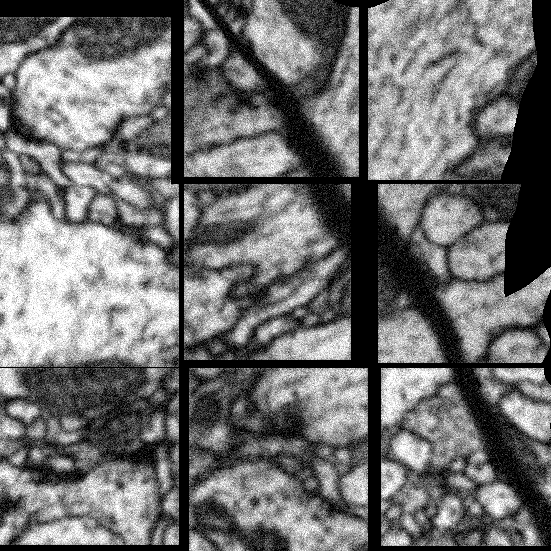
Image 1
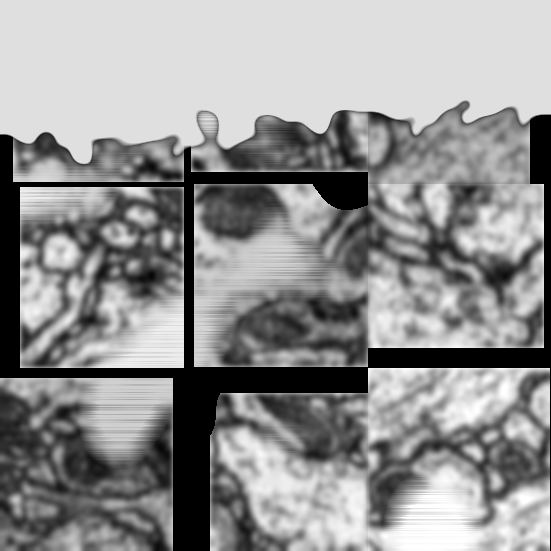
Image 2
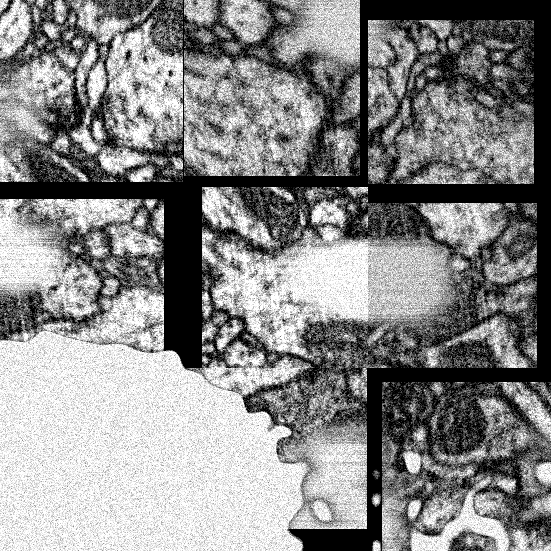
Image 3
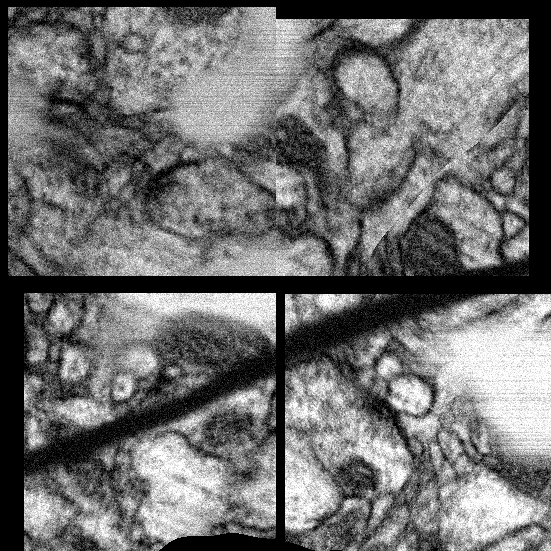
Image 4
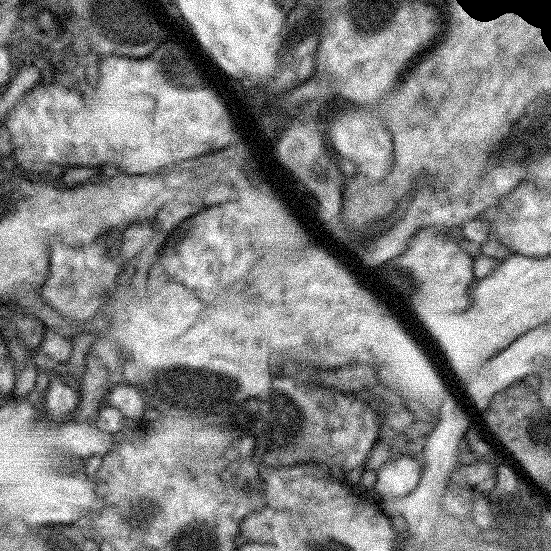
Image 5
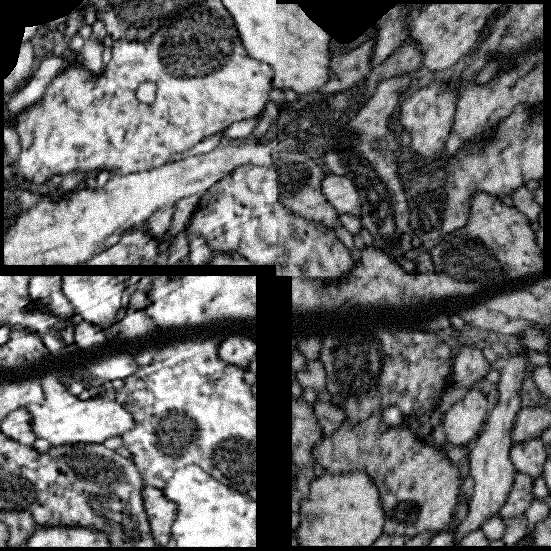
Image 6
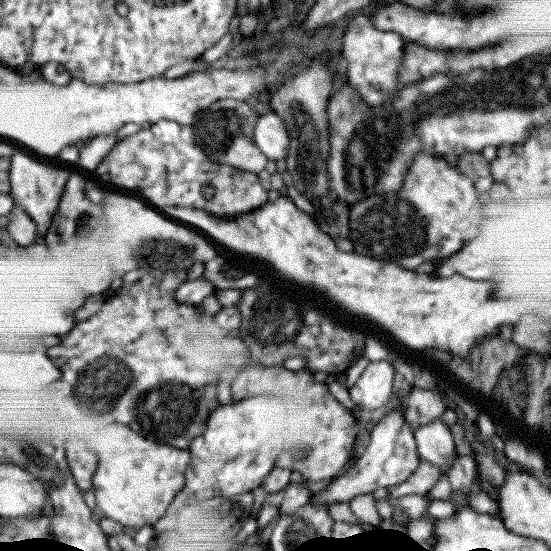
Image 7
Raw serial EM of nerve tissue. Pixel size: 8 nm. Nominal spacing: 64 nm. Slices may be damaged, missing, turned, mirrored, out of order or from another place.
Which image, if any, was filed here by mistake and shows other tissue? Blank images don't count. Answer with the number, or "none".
none

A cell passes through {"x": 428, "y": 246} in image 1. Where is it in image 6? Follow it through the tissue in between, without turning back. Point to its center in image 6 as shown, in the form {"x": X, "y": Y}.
{"x": 523, "y": 200}

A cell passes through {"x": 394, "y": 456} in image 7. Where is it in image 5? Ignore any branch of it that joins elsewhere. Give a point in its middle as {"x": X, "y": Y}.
{"x": 534, "y": 353}

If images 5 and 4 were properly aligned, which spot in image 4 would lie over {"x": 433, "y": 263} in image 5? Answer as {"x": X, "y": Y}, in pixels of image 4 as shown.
{"x": 467, "y": 217}

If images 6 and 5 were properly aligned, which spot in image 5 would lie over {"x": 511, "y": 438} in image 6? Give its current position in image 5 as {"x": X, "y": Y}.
{"x": 444, "y": 493}

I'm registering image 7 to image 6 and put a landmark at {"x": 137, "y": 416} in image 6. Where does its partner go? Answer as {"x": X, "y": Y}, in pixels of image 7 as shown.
{"x": 61, "y": 369}

